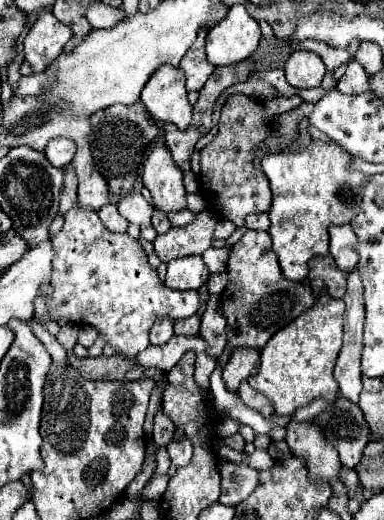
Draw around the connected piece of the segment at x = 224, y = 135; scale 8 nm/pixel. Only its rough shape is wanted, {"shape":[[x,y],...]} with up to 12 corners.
{"shape":[[230,95],[200,151],[200,195],[244,227],[272,207],[254,149],[274,133],[264,103]]}

